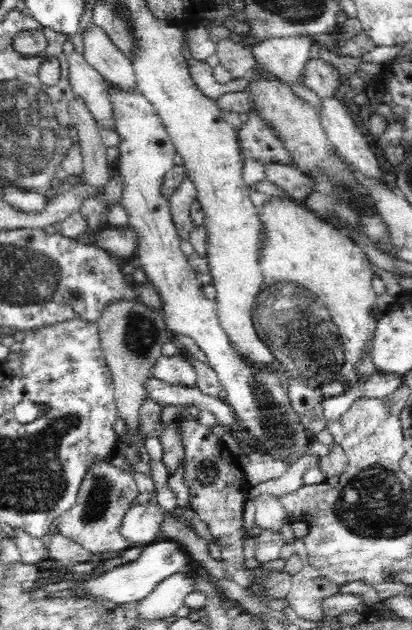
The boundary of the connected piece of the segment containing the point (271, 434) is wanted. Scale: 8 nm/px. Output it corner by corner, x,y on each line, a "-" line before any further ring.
109,83
107,89
114,107
116,131
122,137
118,145
118,173
122,175
120,179
124,191
119,203
126,209
127,225
136,235
134,254
138,255
140,267
146,271
147,283
152,284
162,298
167,328
172,334
192,337
196,346
206,354
209,366
216,371
219,383
226,391
225,402
232,408
237,426
250,433
258,445
263,445
266,455
293,464
307,454
313,437
301,427
277,375
273,371
260,372
255,367
249,367
234,352
217,319
216,300
204,296
204,285
188,262
188,256
180,250
181,237
173,223
171,203
162,192
163,177
175,165
172,159
177,154
176,147
156,109
138,89
121,89

